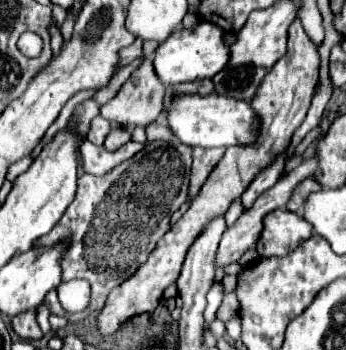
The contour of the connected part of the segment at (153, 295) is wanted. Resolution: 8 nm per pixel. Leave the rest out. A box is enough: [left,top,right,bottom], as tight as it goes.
[99,16,321,334]

